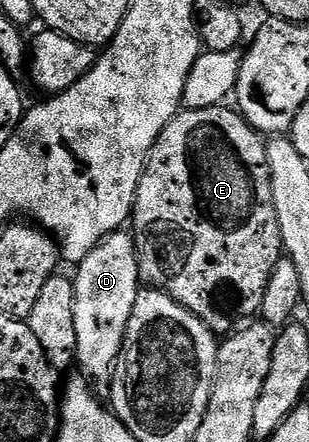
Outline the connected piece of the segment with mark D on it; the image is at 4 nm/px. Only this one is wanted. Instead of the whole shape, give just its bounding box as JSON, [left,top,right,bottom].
[74,230,141,382]

